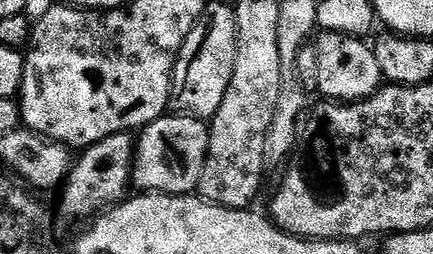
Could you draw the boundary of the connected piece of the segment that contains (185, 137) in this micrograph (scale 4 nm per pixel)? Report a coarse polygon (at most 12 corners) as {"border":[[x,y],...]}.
{"border":[[165,113],[143,127],[132,159],[140,192],[191,195],[208,126]]}

